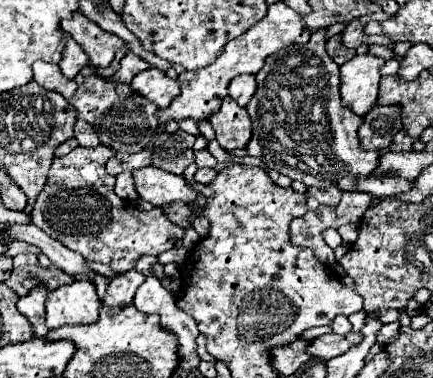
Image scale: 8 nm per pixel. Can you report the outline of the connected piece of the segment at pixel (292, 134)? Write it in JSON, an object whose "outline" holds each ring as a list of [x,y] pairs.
{"outline":[[[326,29],[310,35],[306,45],[290,45],[270,55],[256,73],[258,89],[246,111],[252,119],[248,155],[262,159],[270,169],[302,181],[306,187],[344,185],[342,191],[362,191],[376,199],[394,197],[412,187],[412,181],[396,175],[376,175],[380,151],[362,151],[358,127],[362,117],[352,115],[340,99],[338,65],[326,53]]]}

